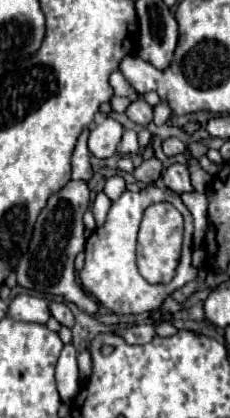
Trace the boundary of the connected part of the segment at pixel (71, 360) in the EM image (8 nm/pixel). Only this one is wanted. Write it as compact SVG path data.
M67 343L63 345L63 351L61 351L61 357L57 361L57 371L55 371L55 377L57 377L57 389L59 389L59 395L63 401L71 401L77 391L79 391L79 371L77 371L77 351L73 347L73 343Z

